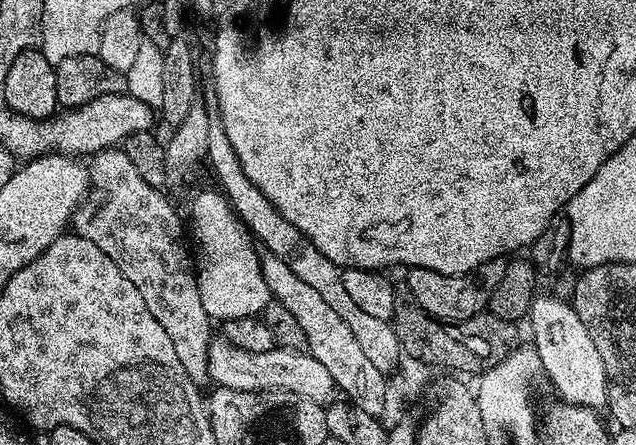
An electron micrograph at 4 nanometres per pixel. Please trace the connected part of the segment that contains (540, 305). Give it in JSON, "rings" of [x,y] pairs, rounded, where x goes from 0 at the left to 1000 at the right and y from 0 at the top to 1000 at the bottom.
{"rings":[[[840,667],[832,685],[829,724],[838,730],[835,778],[844,789],[855,847],[869,856],[876,874],[874,892],[881,901],[950,924],[958,910],[954,836],[948,827],[948,800],[942,800],[942,782],[936,782],[936,764],[929,764],[929,746],[923,746],[917,719],[910,719],[893,676],[851,667]]]}

